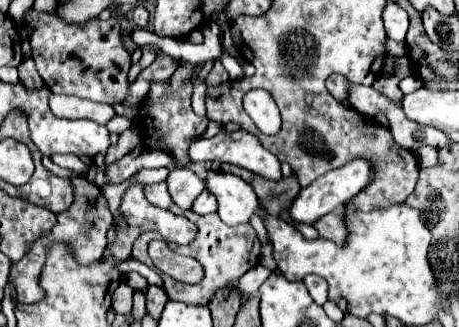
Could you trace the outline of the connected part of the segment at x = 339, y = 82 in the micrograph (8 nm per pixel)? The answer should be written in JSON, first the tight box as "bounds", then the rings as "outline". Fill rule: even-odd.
{"bounds":[327,74,351,102],"outline":[[[331,74],[331,76],[327,78],[327,90],[331,92],[331,96],[337,98],[339,102],[347,100],[347,86],[349,86],[349,84],[351,84],[351,82],[341,74]]]}

